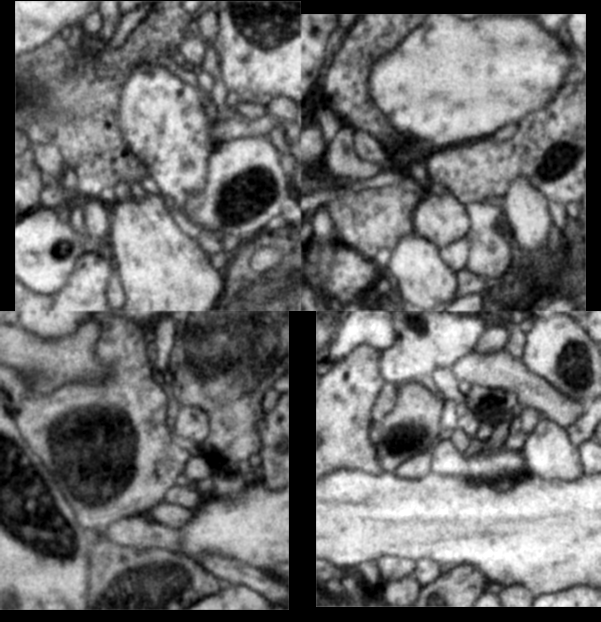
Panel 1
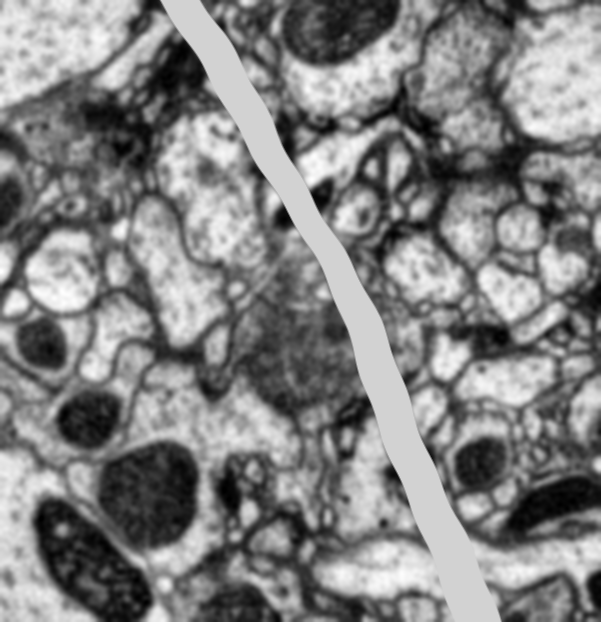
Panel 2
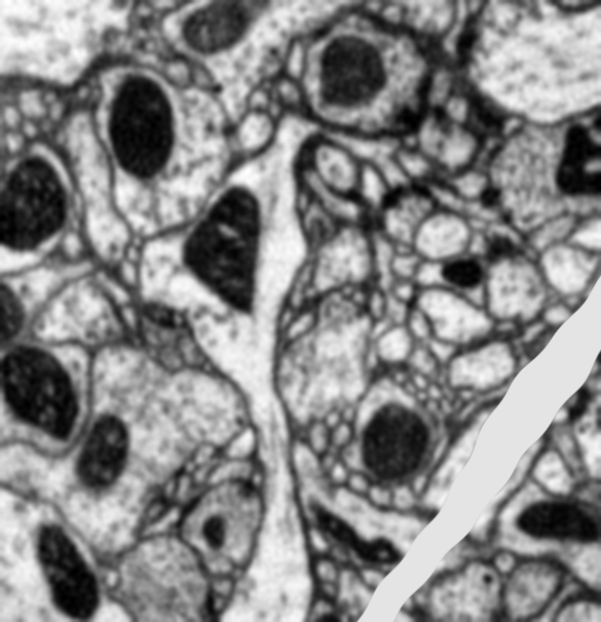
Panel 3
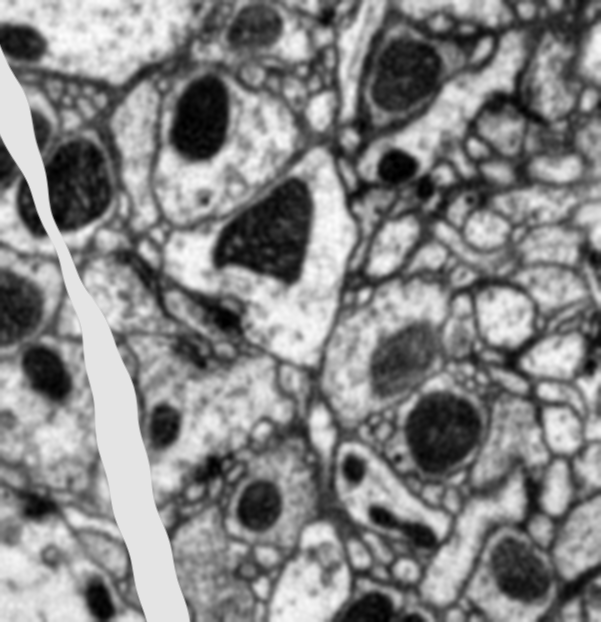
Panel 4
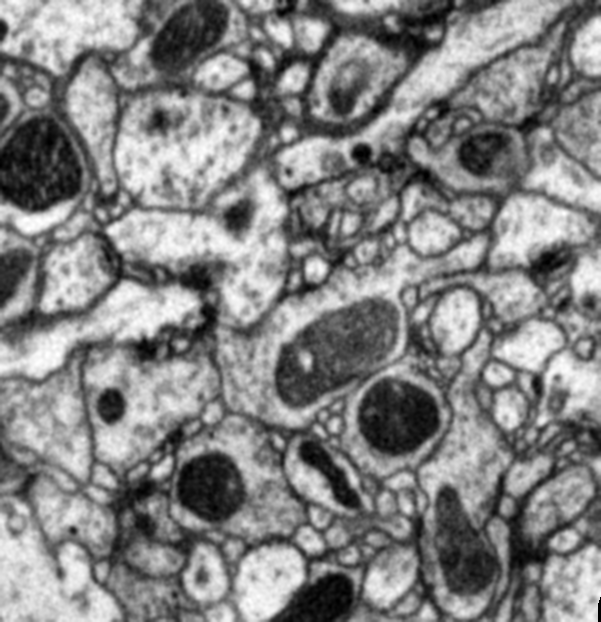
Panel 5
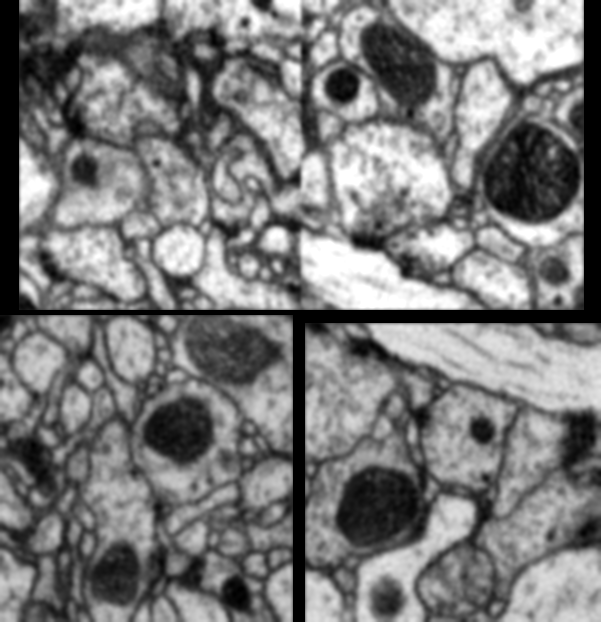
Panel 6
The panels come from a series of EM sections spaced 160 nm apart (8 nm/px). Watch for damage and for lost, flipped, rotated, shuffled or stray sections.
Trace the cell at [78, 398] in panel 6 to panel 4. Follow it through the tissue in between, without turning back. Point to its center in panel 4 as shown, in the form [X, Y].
[562, 427]

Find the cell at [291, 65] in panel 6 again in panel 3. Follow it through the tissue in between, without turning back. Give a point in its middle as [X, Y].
[255, 132]

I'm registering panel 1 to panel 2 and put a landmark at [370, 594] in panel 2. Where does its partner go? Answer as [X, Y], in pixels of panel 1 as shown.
[341, 548]

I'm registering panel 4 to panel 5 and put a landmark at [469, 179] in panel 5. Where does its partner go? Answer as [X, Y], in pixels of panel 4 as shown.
[520, 188]

